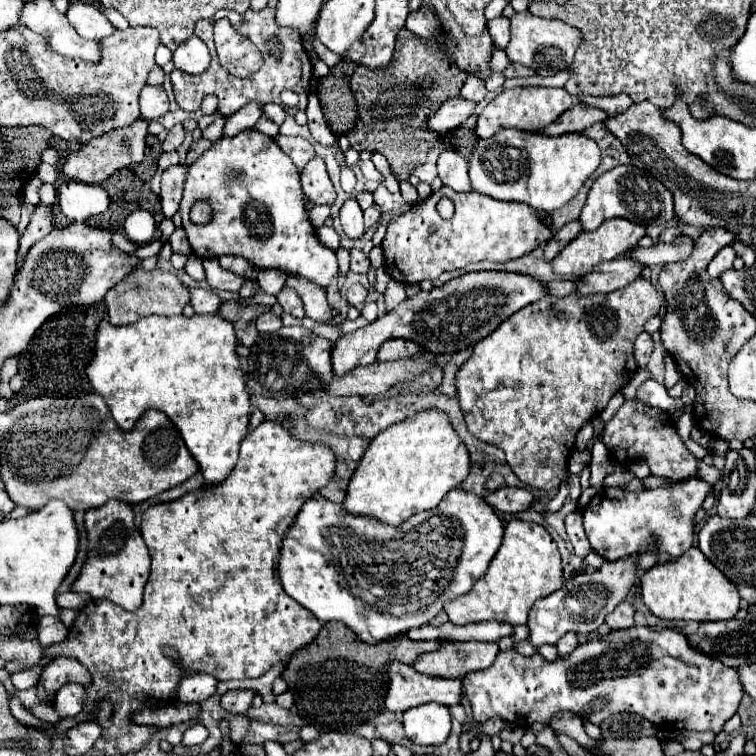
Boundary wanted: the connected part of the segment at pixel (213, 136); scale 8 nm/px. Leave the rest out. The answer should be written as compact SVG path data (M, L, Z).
M216 118L208 128L204 128L202 130L202 136L204 138L208 138L208 140L212 140L212 142L216 142L220 136L222 136L222 126L224 126L224 118Z

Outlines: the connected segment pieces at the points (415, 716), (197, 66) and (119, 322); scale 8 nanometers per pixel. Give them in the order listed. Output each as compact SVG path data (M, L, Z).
M422 704L404 712L402 718L406 736L414 744L442 744L450 734L450 712L442 704Z
M198 36L188 38L176 48L174 66L188 74L202 74L210 66L208 46Z
M160 268L154 270L134 270L130 272L122 282L118 282L114 288L108 290L106 294L106 304L108 304L108 318L110 324L114 326L124 326L132 324L144 316L150 314L160 314L160 316L176 316L182 314L184 306L190 302L190 290L182 280L172 274L164 272Z

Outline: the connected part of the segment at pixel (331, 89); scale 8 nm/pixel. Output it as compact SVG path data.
M342 60L330 68L330 74L320 80L318 98L332 134L342 136L356 126L358 110L350 90L350 76L356 70L352 60Z

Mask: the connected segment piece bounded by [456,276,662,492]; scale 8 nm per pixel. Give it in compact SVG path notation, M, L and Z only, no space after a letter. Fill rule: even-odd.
M638 276L628 286L610 294L590 294L586 298L578 298L578 294L566 298L544 296L518 310L506 318L494 334L482 338L482 342L474 346L474 354L466 366L458 370L458 400L468 430L482 442L504 450L520 482L546 492L558 488L570 476L566 464L568 456L574 452L580 426L596 418L606 408L608 400L636 374L634 340L644 330L646 320L658 314L660 306L662 298L650 280Z

